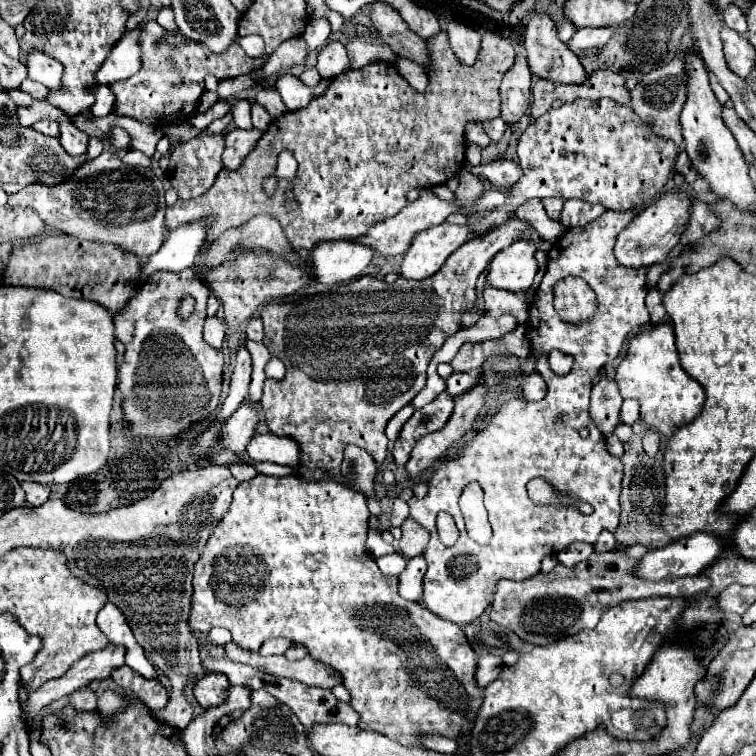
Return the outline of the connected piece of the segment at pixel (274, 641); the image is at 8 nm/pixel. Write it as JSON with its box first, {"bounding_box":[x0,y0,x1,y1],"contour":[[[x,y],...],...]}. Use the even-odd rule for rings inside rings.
{"bounding_box":[259,638,291,654],"contour":[[[271,638],[267,642],[263,642],[263,646],[259,648],[261,654],[285,654],[285,650],[291,646],[291,642],[287,638]]]}

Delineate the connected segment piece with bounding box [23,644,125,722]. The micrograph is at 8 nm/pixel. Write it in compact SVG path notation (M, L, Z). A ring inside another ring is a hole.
M107 644L107 648L87 654L77 664L73 664L65 676L49 680L39 690L31 692L27 700L27 716L23 718L29 722L29 718L33 718L41 708L73 694L75 690L89 686L93 680L109 678L111 672L123 664L125 664L125 650L121 646Z

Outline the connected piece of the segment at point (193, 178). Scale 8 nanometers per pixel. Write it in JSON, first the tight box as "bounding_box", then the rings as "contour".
{"bounding_box":[167,132,225,200],"contour":[[[209,132],[193,138],[193,140],[185,142],[185,144],[175,146],[175,150],[171,154],[167,178],[171,180],[171,186],[177,190],[179,196],[187,196],[187,200],[197,198],[197,196],[205,194],[213,186],[217,174],[223,168],[223,160],[221,160],[223,148],[225,148],[223,134],[209,134]]]}

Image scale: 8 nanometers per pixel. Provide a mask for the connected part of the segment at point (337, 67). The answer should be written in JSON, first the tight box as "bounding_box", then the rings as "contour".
{"bounding_box":[315,40,349,80],"contour":[[[339,40],[327,42],[327,46],[323,46],[323,48],[319,50],[315,68],[319,70],[321,78],[325,78],[325,80],[331,80],[333,74],[337,76],[339,72],[347,70],[347,68],[349,68],[349,58],[347,58],[345,46],[343,46]]]}

